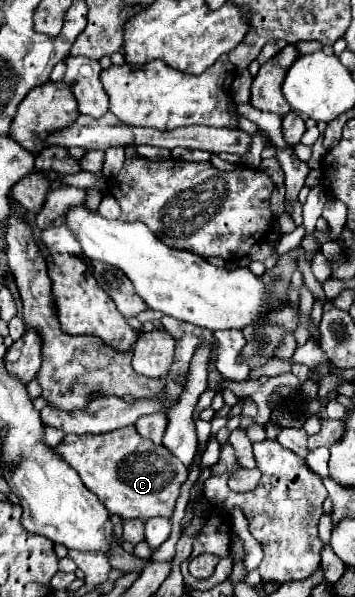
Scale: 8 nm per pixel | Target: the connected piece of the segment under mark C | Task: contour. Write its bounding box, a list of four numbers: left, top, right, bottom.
[55,425,189,521]

